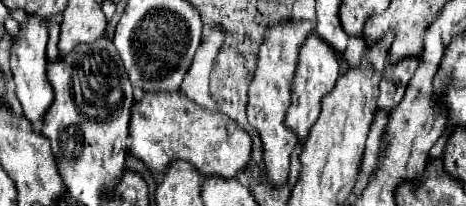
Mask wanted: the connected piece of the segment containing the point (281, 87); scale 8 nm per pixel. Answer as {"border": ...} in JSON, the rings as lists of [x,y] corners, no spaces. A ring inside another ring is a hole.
{"border":[[[301,21],[301,23],[275,23],[265,35],[265,41],[259,49],[259,61],[257,61],[257,71],[255,79],[249,87],[249,103],[247,103],[247,119],[249,125],[257,127],[257,133],[261,135],[263,141],[263,163],[265,163],[265,175],[267,179],[275,185],[281,187],[287,183],[289,177],[289,159],[293,149],[297,147],[297,135],[285,127],[285,113],[287,107],[291,105],[291,83],[297,71],[297,61],[299,61],[299,49],[307,35],[313,31],[311,21]]]}

